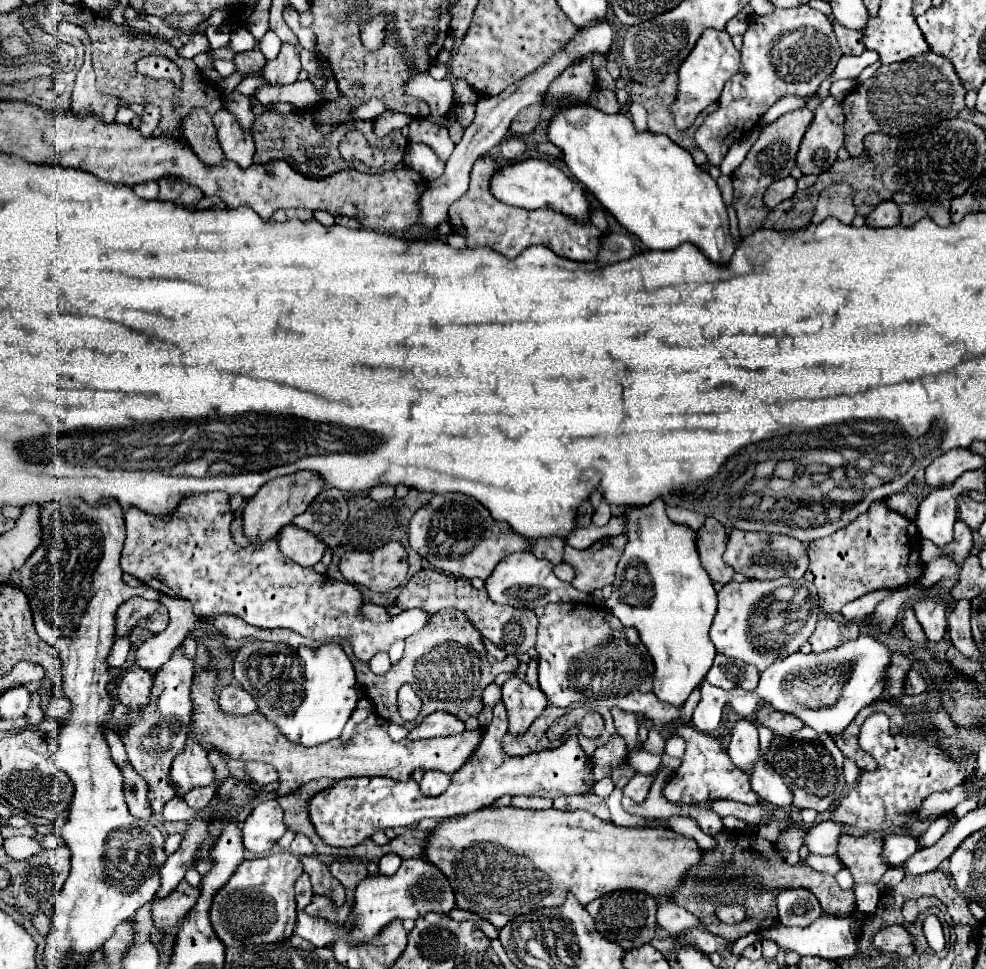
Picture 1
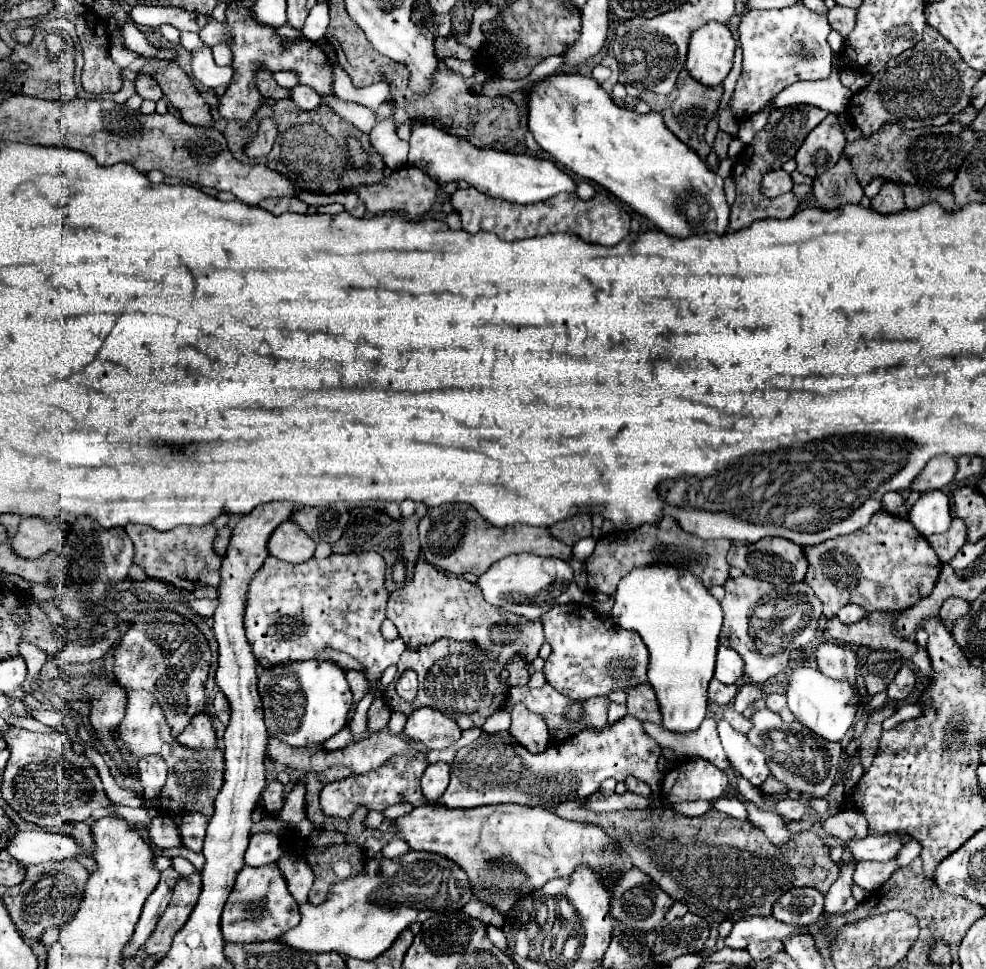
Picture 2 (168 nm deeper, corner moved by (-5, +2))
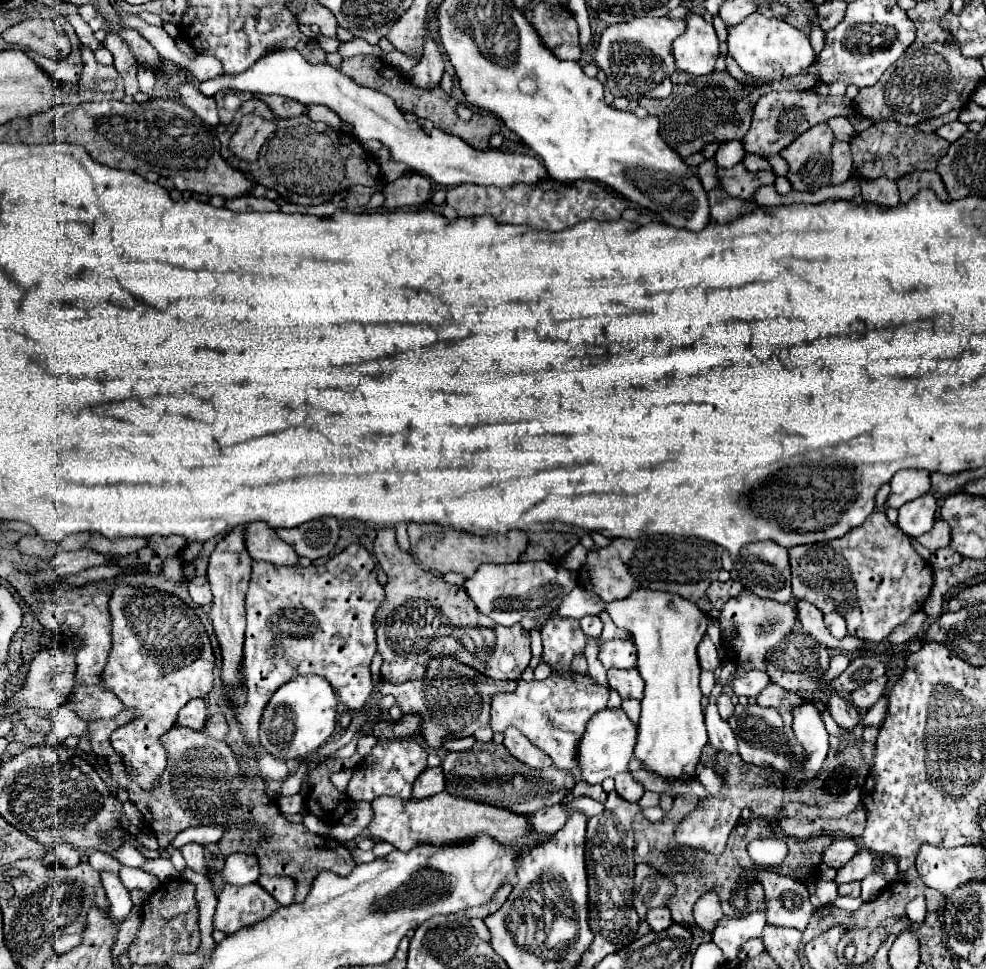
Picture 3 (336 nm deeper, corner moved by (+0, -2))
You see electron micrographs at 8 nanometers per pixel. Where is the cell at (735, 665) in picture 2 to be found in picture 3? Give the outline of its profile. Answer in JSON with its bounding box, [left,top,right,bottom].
[697,636,721,670]

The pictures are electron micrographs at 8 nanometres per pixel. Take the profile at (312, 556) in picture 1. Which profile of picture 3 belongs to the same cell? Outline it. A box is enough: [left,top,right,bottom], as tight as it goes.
[245,522,297,564]

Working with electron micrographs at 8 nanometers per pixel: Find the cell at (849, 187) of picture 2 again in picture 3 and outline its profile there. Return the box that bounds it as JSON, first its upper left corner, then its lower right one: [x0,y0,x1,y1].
[831,142,851,184]

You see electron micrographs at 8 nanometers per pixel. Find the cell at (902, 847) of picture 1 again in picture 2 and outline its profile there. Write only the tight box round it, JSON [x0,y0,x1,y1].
[840,834,904,862]

